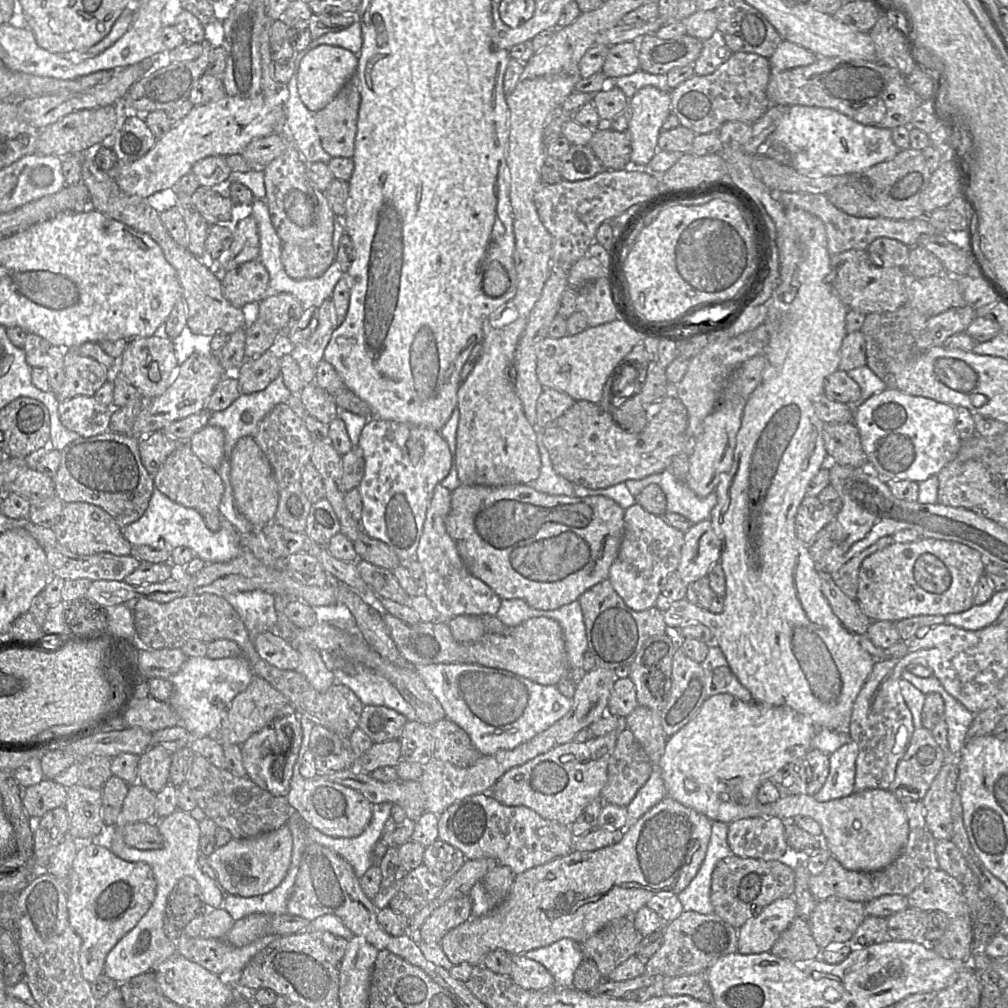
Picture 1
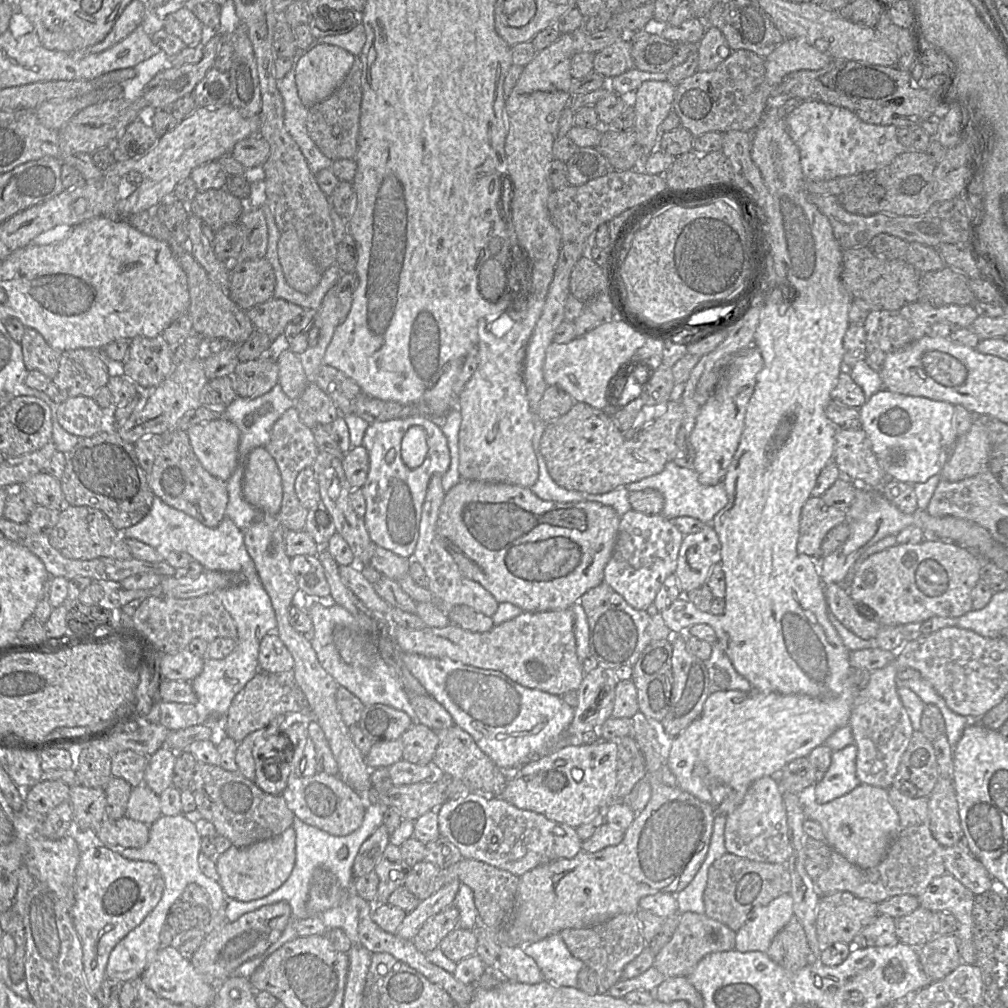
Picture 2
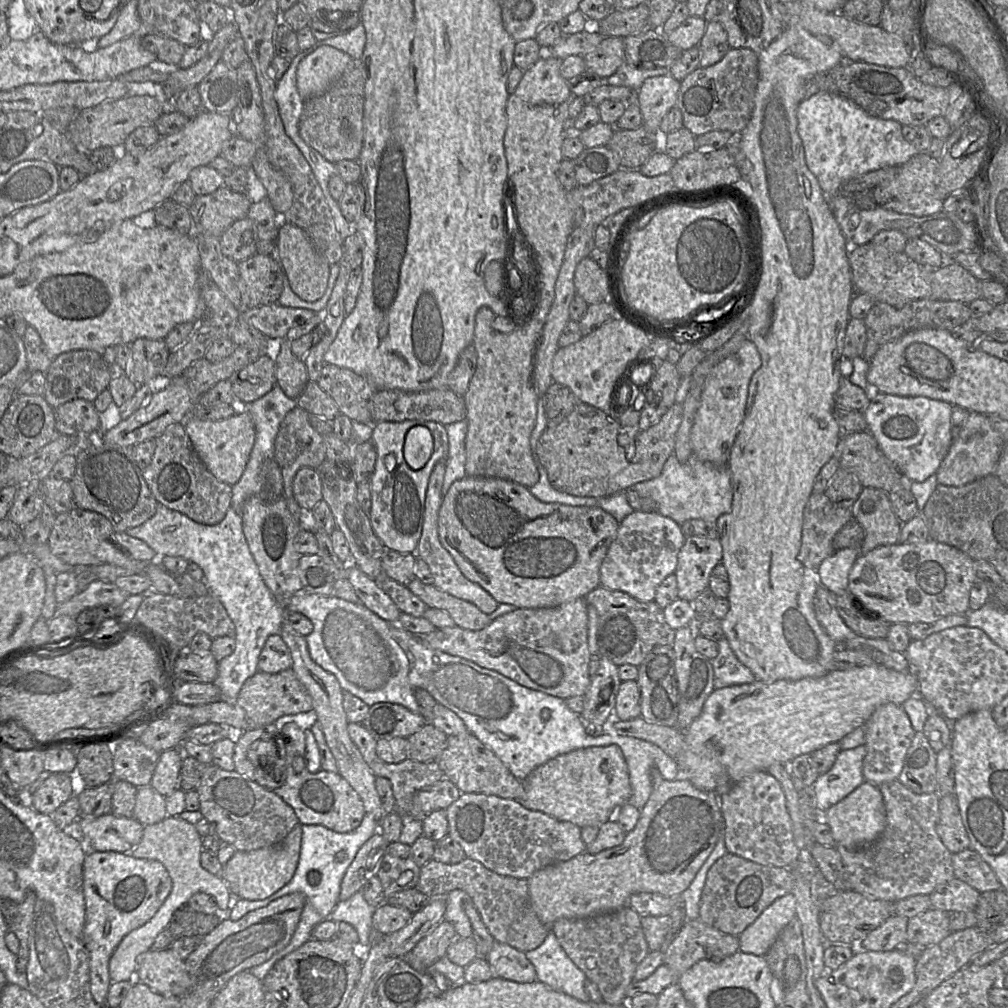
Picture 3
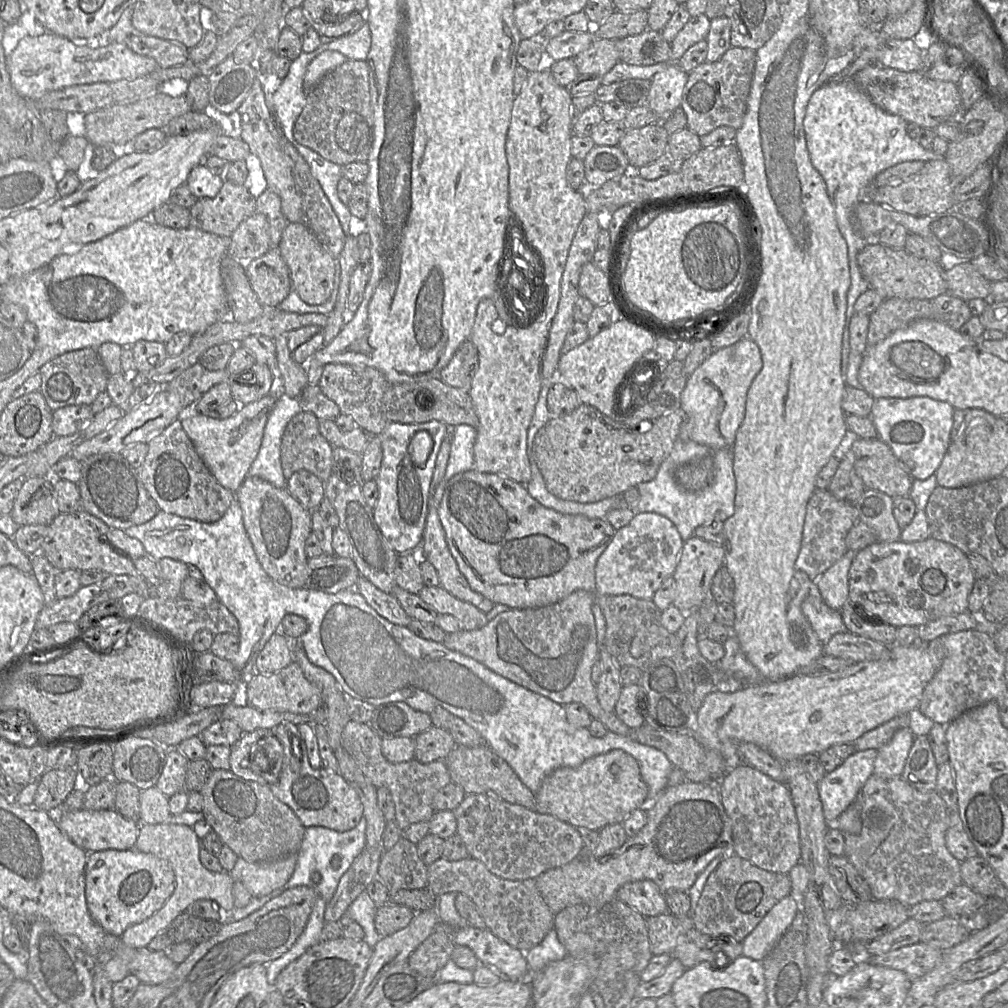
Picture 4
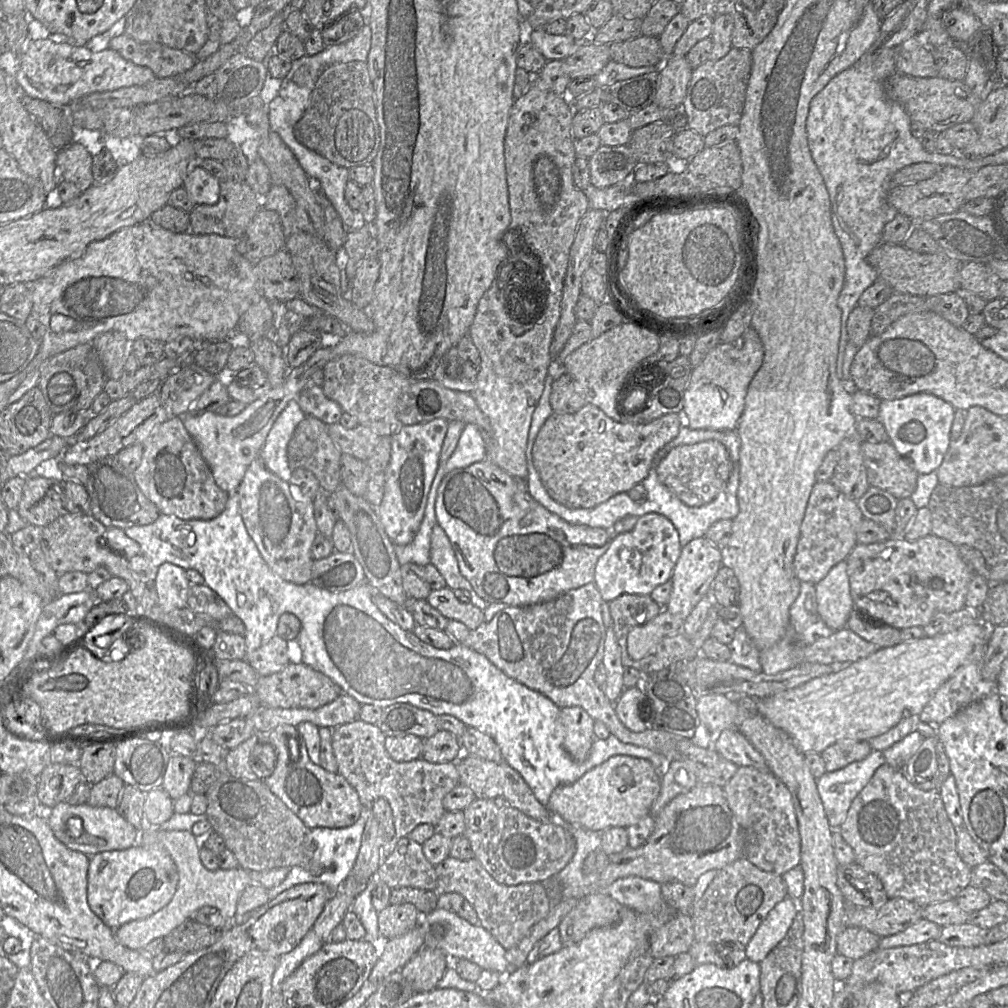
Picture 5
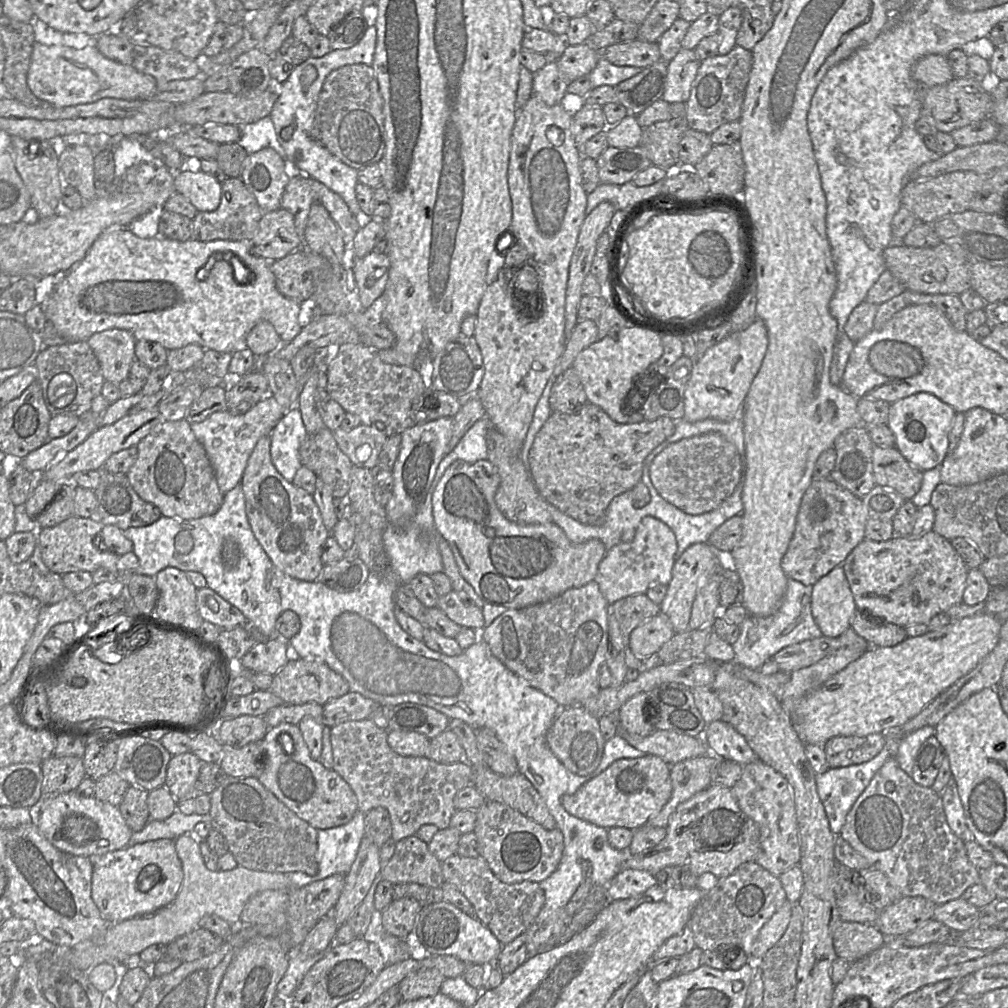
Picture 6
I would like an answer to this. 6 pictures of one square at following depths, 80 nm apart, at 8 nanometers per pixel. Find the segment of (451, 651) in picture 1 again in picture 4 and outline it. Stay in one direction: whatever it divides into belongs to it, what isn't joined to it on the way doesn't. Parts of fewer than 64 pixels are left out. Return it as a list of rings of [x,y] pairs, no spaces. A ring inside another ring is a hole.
[[[578,590],[555,604],[540,608],[510,609],[498,614],[479,630],[460,630],[446,634],[442,644],[453,651],[464,654],[480,662],[493,672],[555,703],[582,704],[594,720],[601,721],[608,731],[628,737],[631,731],[615,714],[605,711],[597,698],[596,685],[591,679],[592,666],[599,658],[597,631],[592,607],[595,604],[594,592]]]

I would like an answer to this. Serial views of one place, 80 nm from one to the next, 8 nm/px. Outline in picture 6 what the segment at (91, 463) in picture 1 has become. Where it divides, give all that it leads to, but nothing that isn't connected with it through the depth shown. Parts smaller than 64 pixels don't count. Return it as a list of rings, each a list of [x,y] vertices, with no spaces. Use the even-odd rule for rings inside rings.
[[[101,470],[99,485],[93,491],[97,498],[96,518],[103,525],[114,525],[124,531],[131,527],[151,525],[162,516],[157,507],[141,499],[124,474]]]

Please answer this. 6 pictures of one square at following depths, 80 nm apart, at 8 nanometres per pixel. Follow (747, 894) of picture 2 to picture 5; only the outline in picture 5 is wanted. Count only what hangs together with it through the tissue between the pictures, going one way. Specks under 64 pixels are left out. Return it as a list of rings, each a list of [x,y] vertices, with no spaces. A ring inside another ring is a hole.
[[[741,857],[719,870],[703,896],[691,909],[694,939],[714,945],[745,947],[769,912],[788,897],[781,875],[764,871]]]

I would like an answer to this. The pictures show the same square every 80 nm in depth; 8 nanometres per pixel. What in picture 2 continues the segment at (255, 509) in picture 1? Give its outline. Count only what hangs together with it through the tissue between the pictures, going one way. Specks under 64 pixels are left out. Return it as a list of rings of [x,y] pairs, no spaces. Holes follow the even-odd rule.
[[[256,447],[248,454],[242,492],[244,499],[265,515],[279,513],[283,497],[281,474],[265,447]]]

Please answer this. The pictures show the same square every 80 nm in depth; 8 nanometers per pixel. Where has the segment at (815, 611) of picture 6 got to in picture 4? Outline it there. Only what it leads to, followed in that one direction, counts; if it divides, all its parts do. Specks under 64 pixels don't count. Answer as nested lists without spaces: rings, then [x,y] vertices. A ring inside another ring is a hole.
[[[847,551],[817,580],[820,594],[828,607],[841,612],[849,600],[849,570],[857,551]]]

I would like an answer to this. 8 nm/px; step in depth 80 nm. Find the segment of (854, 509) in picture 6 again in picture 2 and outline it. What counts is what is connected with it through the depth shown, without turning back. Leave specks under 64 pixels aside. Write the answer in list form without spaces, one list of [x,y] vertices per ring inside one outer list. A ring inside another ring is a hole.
[[[809,497],[800,516],[797,551],[812,558],[821,558],[821,544],[827,533],[846,519],[846,510],[827,505],[820,497]]]

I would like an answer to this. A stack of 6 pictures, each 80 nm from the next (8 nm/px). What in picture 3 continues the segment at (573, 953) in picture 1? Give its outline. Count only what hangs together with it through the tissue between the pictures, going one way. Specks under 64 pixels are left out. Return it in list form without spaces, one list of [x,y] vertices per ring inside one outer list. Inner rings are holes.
[[[552,931],[548,933],[545,940],[537,948],[525,952],[525,956],[535,967],[537,981],[543,982],[552,989],[566,993],[580,1001],[591,1001],[584,988],[585,974],[568,957]]]

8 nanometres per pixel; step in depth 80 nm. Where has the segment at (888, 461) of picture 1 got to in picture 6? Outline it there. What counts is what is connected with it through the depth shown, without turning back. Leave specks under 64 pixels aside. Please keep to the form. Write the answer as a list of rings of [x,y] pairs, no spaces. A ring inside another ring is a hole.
[[[916,393],[890,405],[888,427],[896,437],[896,448],[905,459],[922,471],[939,466],[948,454],[949,433],[956,411],[930,393]]]

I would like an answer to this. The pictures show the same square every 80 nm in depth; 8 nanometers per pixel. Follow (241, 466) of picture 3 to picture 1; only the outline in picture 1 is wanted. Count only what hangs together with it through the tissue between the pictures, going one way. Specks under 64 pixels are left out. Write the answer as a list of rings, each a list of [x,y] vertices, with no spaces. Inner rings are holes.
[[[206,425],[189,439],[193,453],[206,466],[218,470],[224,458],[224,431],[216,426]]]

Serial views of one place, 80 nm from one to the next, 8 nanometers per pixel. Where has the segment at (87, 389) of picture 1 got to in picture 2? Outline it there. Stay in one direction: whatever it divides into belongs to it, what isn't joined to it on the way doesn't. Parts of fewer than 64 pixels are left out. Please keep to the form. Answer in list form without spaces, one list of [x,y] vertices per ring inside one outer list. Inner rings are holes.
[[[67,350],[61,352],[58,372],[45,393],[57,404],[76,396],[93,398],[109,379],[107,366],[97,351]]]

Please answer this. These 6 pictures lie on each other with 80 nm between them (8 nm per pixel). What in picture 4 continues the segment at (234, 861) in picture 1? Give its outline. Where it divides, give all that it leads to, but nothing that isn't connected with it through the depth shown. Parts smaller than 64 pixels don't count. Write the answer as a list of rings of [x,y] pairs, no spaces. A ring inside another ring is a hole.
[[[297,854],[262,863],[249,863],[238,857],[229,874],[256,898],[282,887],[293,874],[296,862]]]

